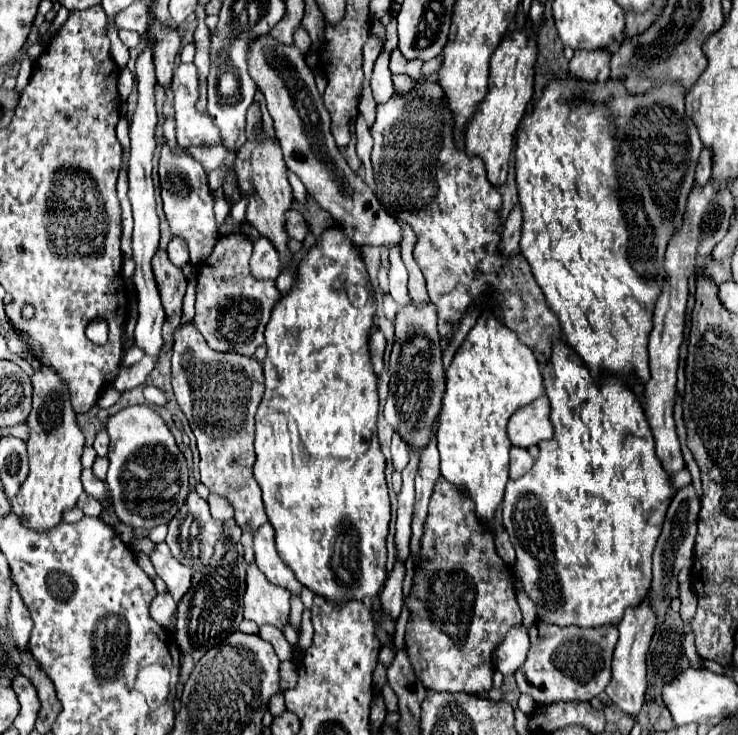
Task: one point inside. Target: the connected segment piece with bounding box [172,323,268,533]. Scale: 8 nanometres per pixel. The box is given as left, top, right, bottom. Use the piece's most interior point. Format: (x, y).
(219, 392)

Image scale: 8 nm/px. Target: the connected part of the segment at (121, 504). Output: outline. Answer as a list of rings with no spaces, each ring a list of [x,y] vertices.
[[[132,405],[108,417],[106,431],[110,435],[110,469],[106,485],[112,493],[116,517],[136,531],[168,525],[190,493],[188,463],[180,453],[172,431],[148,405]]]

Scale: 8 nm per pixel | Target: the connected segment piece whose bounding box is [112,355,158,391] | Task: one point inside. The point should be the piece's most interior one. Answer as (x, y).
(131, 377)

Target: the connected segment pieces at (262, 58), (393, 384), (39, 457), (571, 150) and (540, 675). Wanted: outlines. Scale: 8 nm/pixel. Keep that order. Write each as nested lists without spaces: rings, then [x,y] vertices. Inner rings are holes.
[[[270,33],[256,37],[248,45],[248,71],[266,97],[266,107],[274,119],[274,131],[284,149],[288,169],[300,177],[308,193],[332,215],[348,239],[358,247],[376,245],[392,249],[400,245],[402,229],[398,221],[388,215],[364,179],[358,177],[340,155],[330,135],[330,113],[316,89],[314,73],[298,47],[280,43]]]
[[[408,305],[404,307],[396,321],[396,343],[390,355],[390,395],[384,405],[384,419],[402,435],[402,439],[414,447],[424,447],[430,439],[432,421],[442,407],[444,397],[444,369],[442,369],[442,347],[436,329],[436,309],[434,305],[424,305],[420,309]]]
[[[40,365],[38,369],[34,369],[34,375],[30,379],[34,387],[32,411],[26,419],[26,425],[30,429],[26,441],[30,473],[10,503],[12,511],[22,519],[26,527],[34,527],[34,531],[46,531],[62,521],[62,513],[66,509],[76,507],[76,501],[84,491],[80,483],[82,473],[80,457],[86,437],[76,421],[68,387],[64,379],[58,375],[58,371],[54,367]]]
[[[554,77],[542,91],[542,97],[532,103],[532,111],[524,115],[516,133],[516,153],[514,153],[516,155],[516,185],[518,185],[520,207],[522,207],[520,249],[532,267],[536,283],[546,295],[550,309],[560,319],[560,327],[566,335],[566,341],[590,367],[592,377],[596,381],[600,381],[602,369],[608,369],[612,373],[634,373],[636,377],[640,377],[640,381],[646,381],[646,377],[650,379],[646,349],[648,349],[648,335],[652,331],[654,303],[664,283],[664,251],[666,251],[668,239],[672,239],[672,231],[680,227],[680,215],[684,211],[688,191],[694,185],[696,161],[704,147],[698,137],[696,125],[692,123],[692,119],[688,119],[684,111],[686,93],[688,89],[680,87],[680,83],[664,83],[660,87],[652,87],[648,93],[632,95],[624,89],[622,81],[618,79],[608,79],[606,83],[588,83],[576,77],[564,77],[564,79]],[[646,237],[652,239],[650,245],[644,243]]]
[[[536,619],[530,625],[532,647],[526,663],[514,673],[518,689],[534,697],[538,705],[556,701],[590,701],[598,697],[612,679],[612,653],[618,641],[616,625],[602,625],[594,629],[558,627]]]

